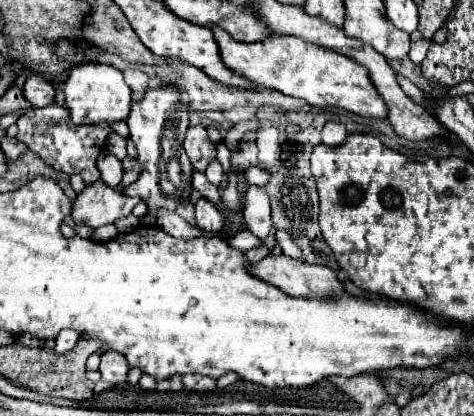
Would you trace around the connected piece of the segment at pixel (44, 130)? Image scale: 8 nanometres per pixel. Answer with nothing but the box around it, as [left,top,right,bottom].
[17,106,111,184]

